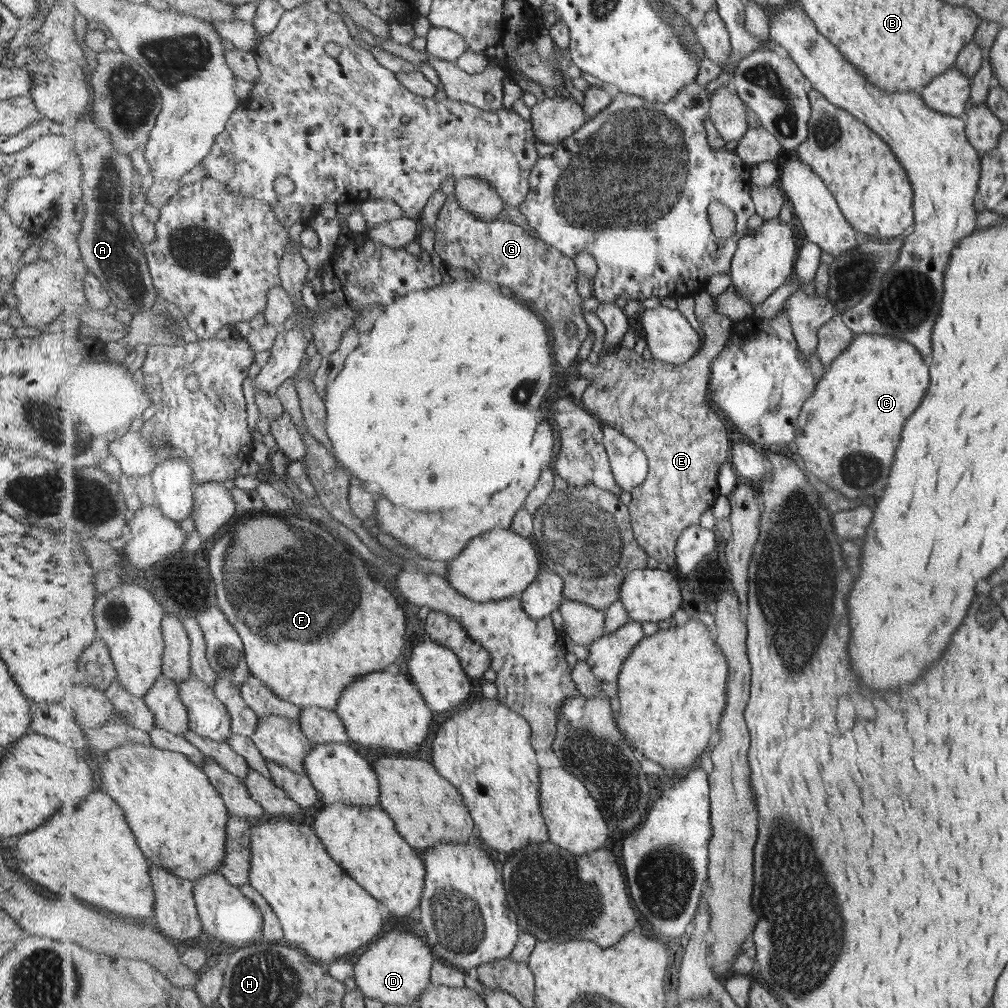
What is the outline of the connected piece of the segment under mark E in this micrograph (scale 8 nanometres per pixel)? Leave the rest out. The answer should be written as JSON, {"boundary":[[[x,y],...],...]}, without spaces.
{"boundary":[[[703,292],[696,297],[696,315],[698,316],[699,322],[701,322],[701,331],[703,333],[703,344],[699,348],[699,352],[689,361],[682,365],[672,365],[671,363],[666,363],[665,361],[651,358],[645,360],[642,355],[637,354],[635,350],[622,347],[611,349],[609,352],[602,352],[600,354],[600,362],[596,365],[585,364],[581,371],[581,376],[589,378],[592,380],[590,385],[585,389],[583,397],[584,407],[588,412],[597,416],[600,420],[604,420],[606,425],[617,429],[619,432],[623,433],[627,438],[632,439],[632,441],[645,451],[645,455],[649,460],[649,475],[645,483],[635,489],[631,494],[632,500],[628,504],[628,508],[631,514],[631,519],[633,522],[633,530],[637,542],[648,552],[648,556],[656,559],[657,562],[664,562],[669,566],[673,566],[676,563],[676,546],[678,545],[679,537],[681,533],[690,526],[701,524],[701,516],[711,509],[711,506],[715,504],[717,496],[719,496],[719,473],[721,473],[721,467],[727,463],[727,460],[731,459],[731,452],[733,446],[733,433],[729,427],[729,424],[725,418],[723,418],[721,412],[717,410],[711,400],[709,400],[710,395],[710,380],[712,379],[712,365],[714,360],[721,354],[728,340],[733,335],[735,322],[732,318],[727,315],[717,313],[714,310],[715,299],[713,295],[708,292]]]}

